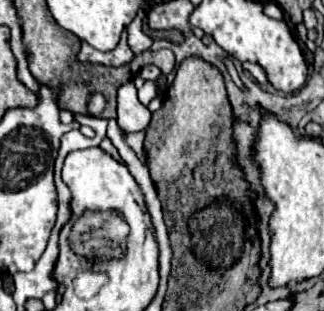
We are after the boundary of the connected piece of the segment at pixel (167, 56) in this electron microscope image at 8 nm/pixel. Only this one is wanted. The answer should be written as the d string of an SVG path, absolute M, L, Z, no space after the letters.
M157 50L157 52L151 52L151 56L153 56L153 64L163 74L169 74L175 68L175 56L171 50Z

